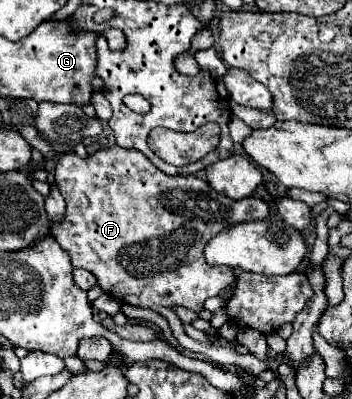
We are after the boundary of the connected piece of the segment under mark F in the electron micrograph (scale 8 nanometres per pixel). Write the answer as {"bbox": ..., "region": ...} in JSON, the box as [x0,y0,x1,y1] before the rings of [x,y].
{"bbox":[51,147,267,377],"region":[[[123,147],[101,149],[87,159],[81,159],[75,153],[61,155],[55,169],[55,183],[67,201],[67,213],[61,223],[51,227],[51,235],[71,255],[73,267],[91,271],[97,277],[97,285],[101,285],[101,289],[105,289],[113,299],[159,311],[169,321],[169,327],[181,347],[203,353],[221,365],[235,367],[253,377],[267,369],[267,361],[257,361],[253,355],[241,355],[233,347],[215,349],[209,343],[195,343],[185,333],[181,333],[181,321],[177,321],[177,315],[171,311],[171,305],[183,305],[197,313],[203,309],[205,299],[219,295],[235,281],[233,269],[211,267],[203,259],[203,247],[207,241],[225,229],[223,195],[213,191],[207,181],[195,175],[165,175],[143,153]]]}

